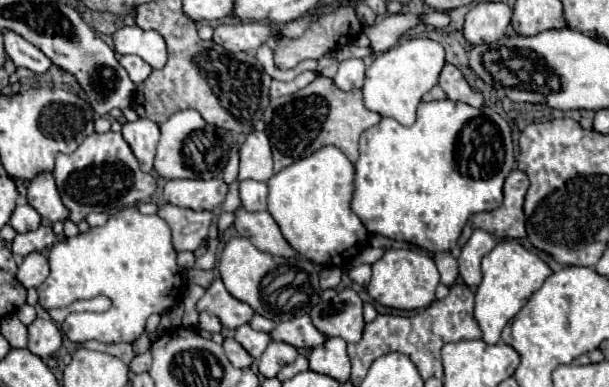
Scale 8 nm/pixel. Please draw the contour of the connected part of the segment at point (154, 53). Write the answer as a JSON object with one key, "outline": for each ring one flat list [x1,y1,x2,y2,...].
{"outline":[[136,25,122,27,114,33,114,49,120,55,138,55,152,69,162,69,166,63,166,41,156,31,144,31]]}

